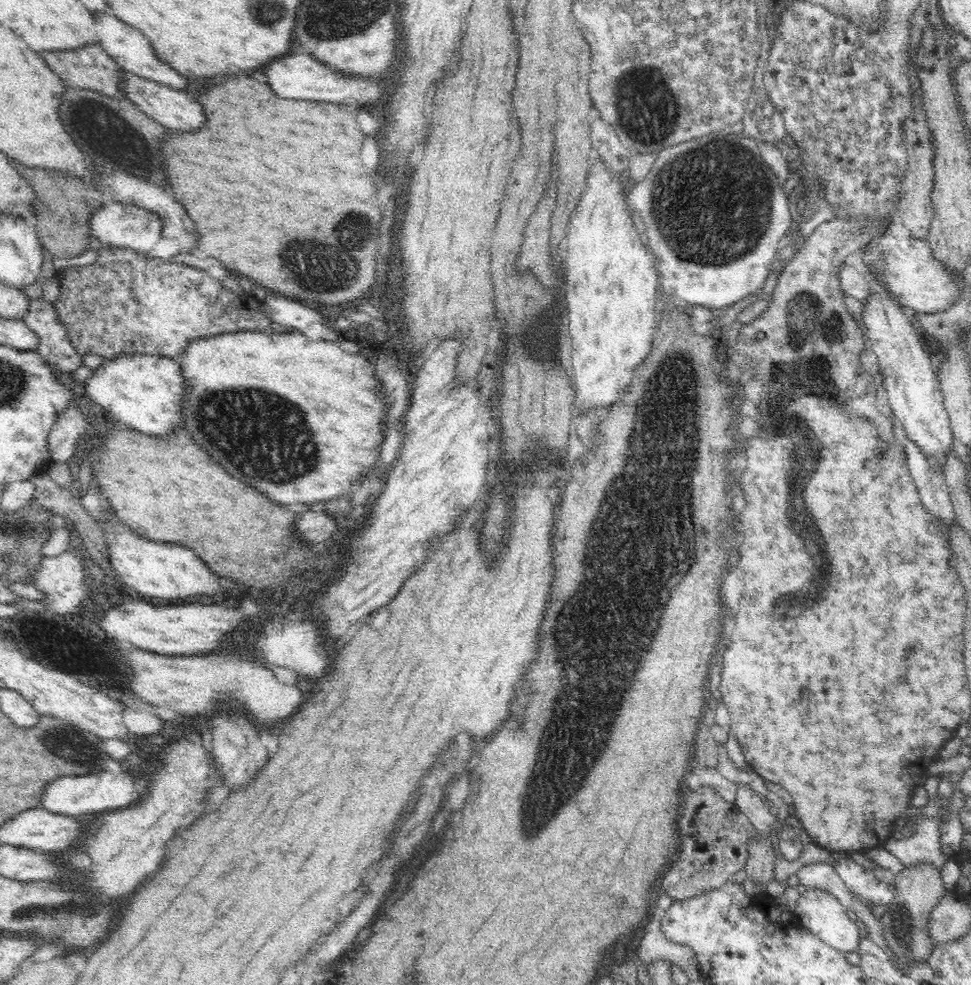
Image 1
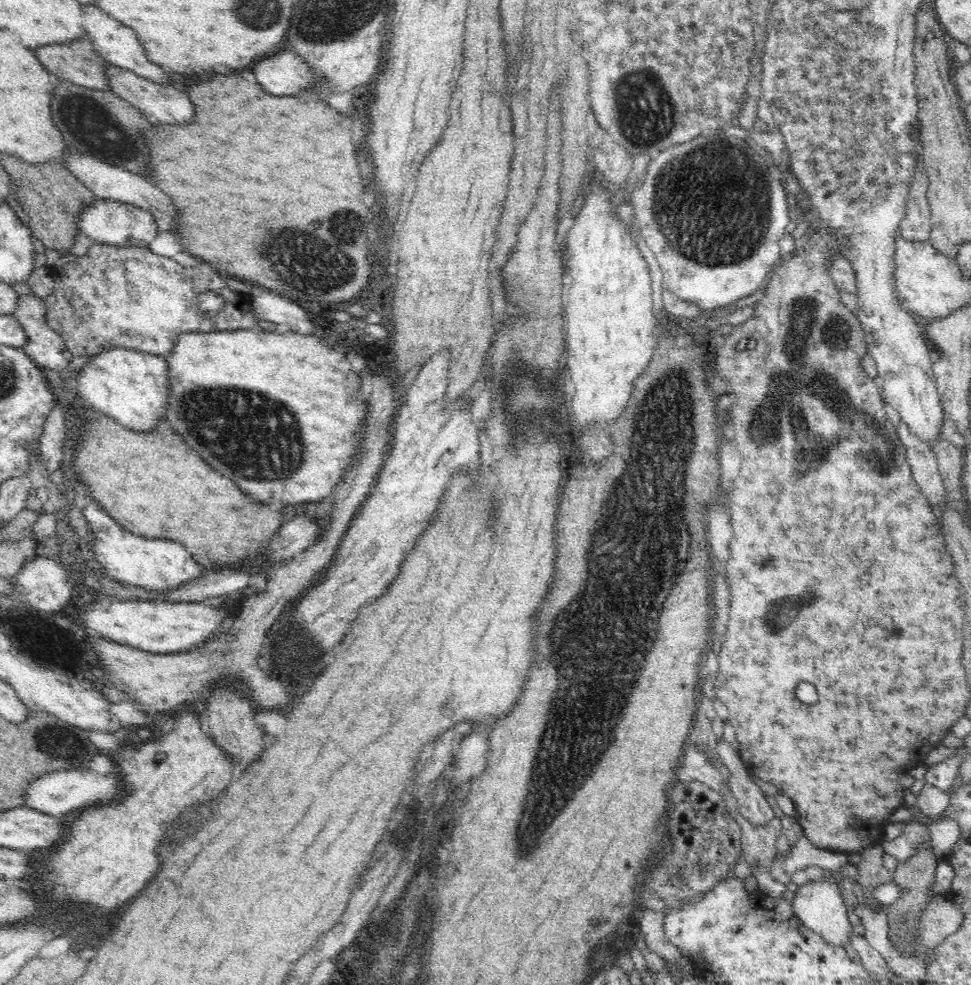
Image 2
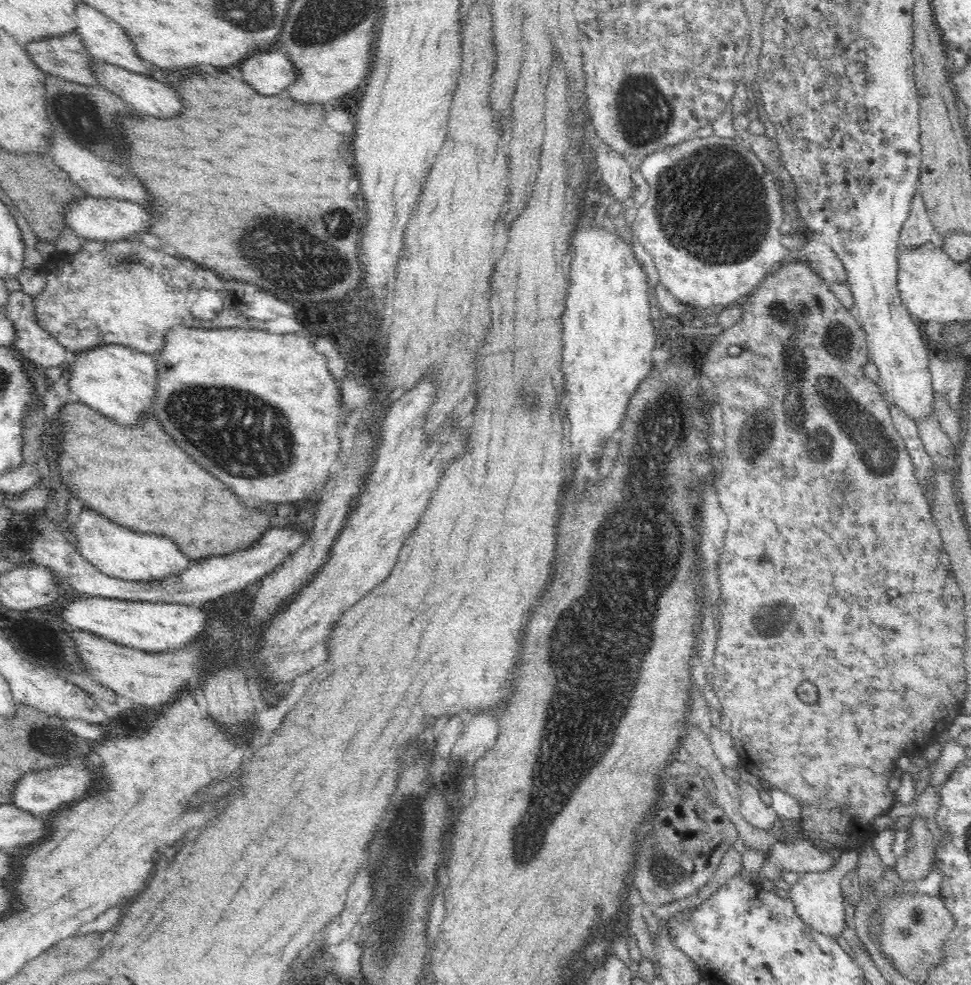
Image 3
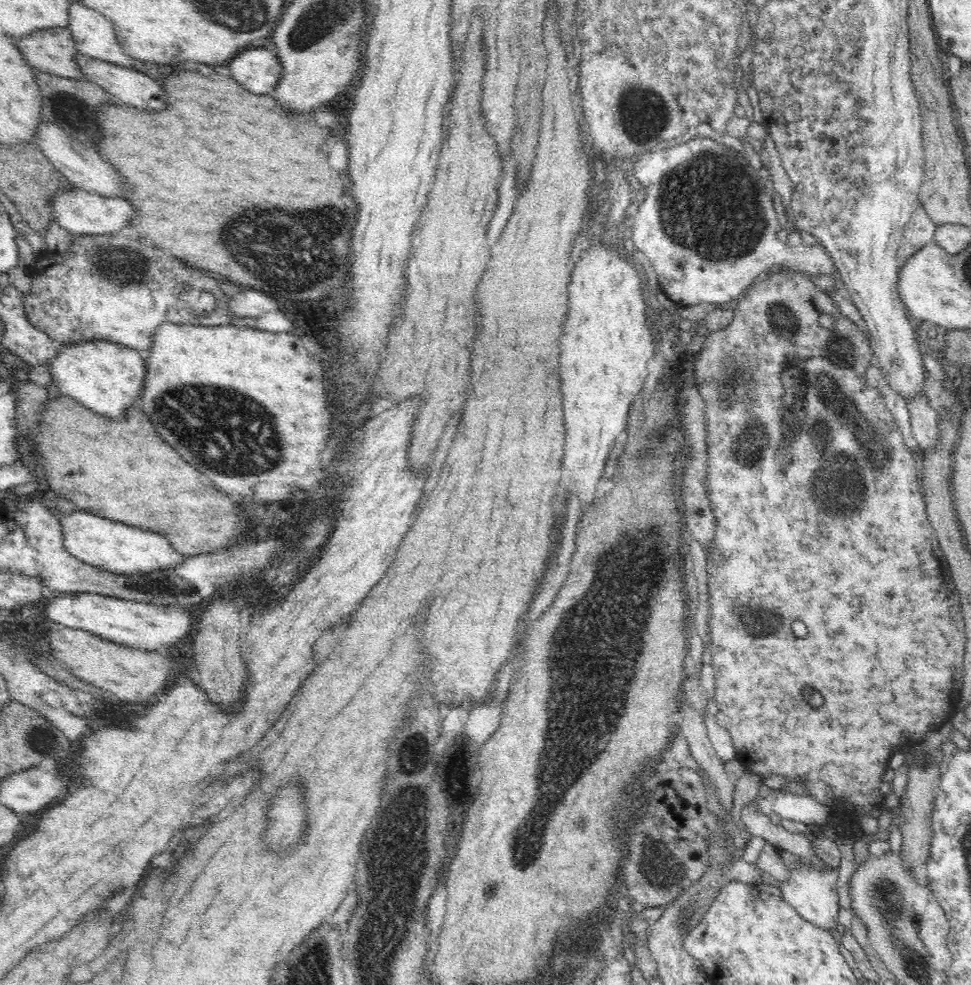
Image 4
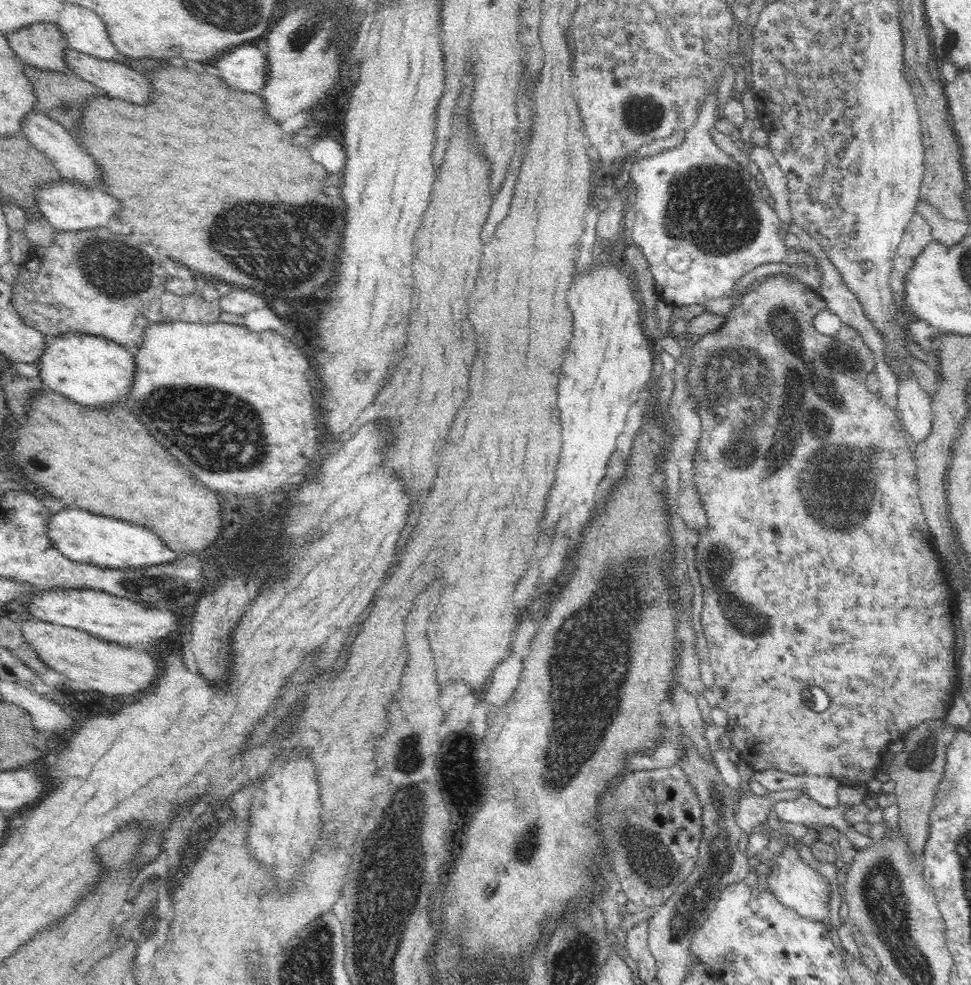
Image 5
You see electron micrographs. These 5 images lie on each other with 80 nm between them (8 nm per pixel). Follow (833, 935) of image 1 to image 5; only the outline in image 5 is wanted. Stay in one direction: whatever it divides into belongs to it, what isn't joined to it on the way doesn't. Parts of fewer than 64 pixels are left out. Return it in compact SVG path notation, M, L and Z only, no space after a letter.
M794 845L791 847L784 846L780 855L774 857L772 862L776 862L776 864L767 874L767 881L762 887L770 890L782 904L788 908L793 908L800 916L820 923L829 922L830 911L828 906L831 887L826 877L806 864Z

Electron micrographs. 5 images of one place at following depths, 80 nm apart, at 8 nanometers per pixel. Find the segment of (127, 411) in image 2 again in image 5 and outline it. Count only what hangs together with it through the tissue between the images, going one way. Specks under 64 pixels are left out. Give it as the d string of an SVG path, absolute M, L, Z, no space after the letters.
M80 332L60 333L46 338L44 352L37 358L39 378L50 391L89 407L106 409L122 402L132 386L136 356L117 342Z

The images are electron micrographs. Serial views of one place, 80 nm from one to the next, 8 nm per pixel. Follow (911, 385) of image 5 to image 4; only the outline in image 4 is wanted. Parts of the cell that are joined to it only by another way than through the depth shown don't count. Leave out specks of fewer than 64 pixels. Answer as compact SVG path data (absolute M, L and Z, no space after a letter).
M924 393L918 394L915 399L906 403L910 413L910 424L913 437L919 442L922 450L937 447L938 442L938 415L928 403Z

